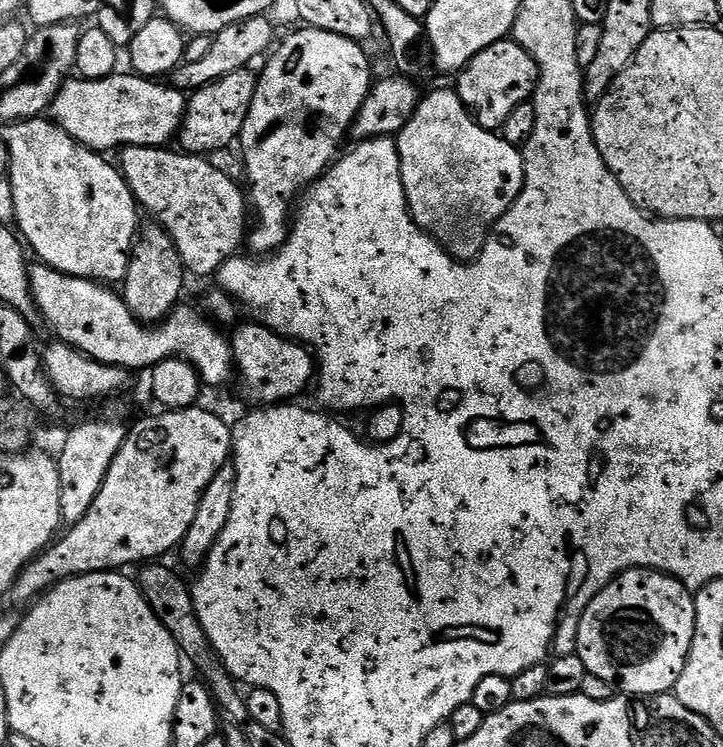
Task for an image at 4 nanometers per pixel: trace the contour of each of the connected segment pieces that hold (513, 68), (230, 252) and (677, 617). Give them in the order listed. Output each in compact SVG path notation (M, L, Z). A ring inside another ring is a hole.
M511 38L494 42L494 46L486 46L482 54L474 54L474 58L465 68L455 77L454 87L457 94L462 98L464 105L472 113L472 118L477 120L486 129L503 129L506 118L510 118L510 113L517 106L529 103L536 94L536 87L540 81L540 71L534 62L534 58L526 51L523 46Z
M167 147L163 148L125 148L119 153L120 160L118 159L118 167L120 169L121 176L124 177L126 183L128 183L128 188L132 191L133 196L136 197L137 205L141 209L144 208L149 212L151 219L155 223L161 224L161 226L166 230L166 234L170 234L170 238L174 242L174 246L178 250L178 254L182 258L184 263L185 273L191 274L192 272L196 276L208 276L208 278L215 277L216 273L220 271L220 268L224 265L231 256L237 255L245 247L246 244L246 233L250 228L250 204L246 199L246 192L243 187L240 188L223 172L220 168L215 168L211 164L211 159L205 158L200 154L189 154L183 150L175 150L176 152L168 152Z
M632 568L611 580L586 606L575 653L586 662L589 676L610 682L625 697L663 696L675 689L686 666L695 629L696 601L681 580L650 568Z

